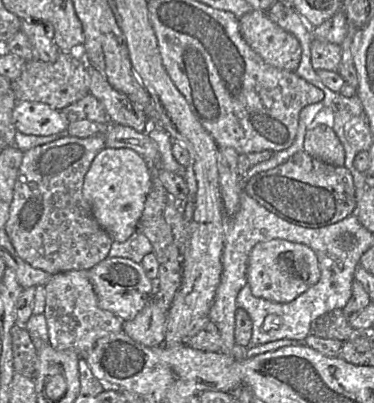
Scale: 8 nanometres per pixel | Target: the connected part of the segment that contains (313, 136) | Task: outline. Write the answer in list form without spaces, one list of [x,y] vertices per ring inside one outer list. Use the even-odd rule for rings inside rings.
[[[328,126],[309,129],[304,137],[303,151],[327,164],[344,165],[344,148],[333,129]]]

